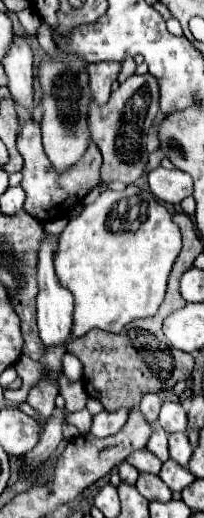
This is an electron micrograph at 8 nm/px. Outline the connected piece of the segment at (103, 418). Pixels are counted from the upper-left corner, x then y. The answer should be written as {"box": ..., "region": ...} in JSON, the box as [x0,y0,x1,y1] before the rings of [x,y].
{"box":[91,408,129,438],"region":[[[121,408],[121,410],[115,410],[115,412],[99,412],[95,418],[93,418],[93,426],[91,426],[91,434],[95,434],[97,438],[105,438],[105,436],[113,436],[117,434],[125,422],[127,422],[127,416],[129,416],[129,410]]]}

